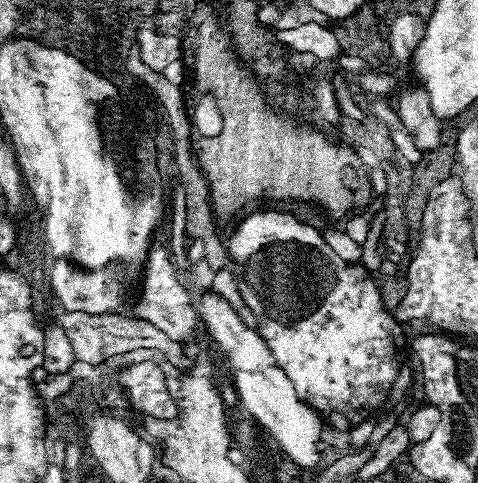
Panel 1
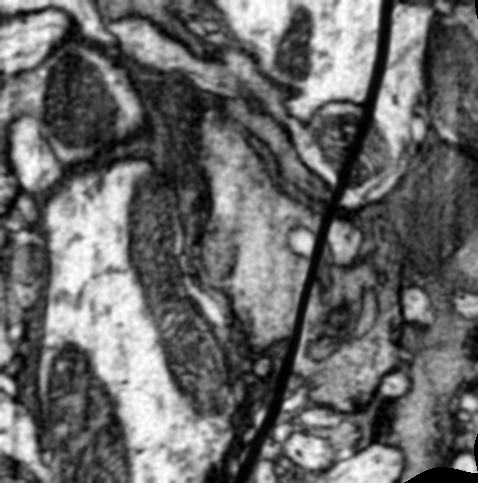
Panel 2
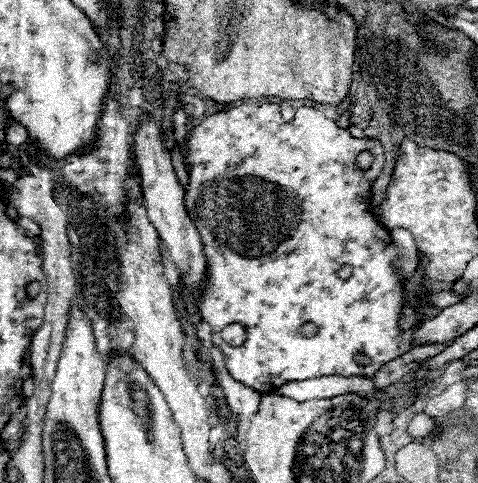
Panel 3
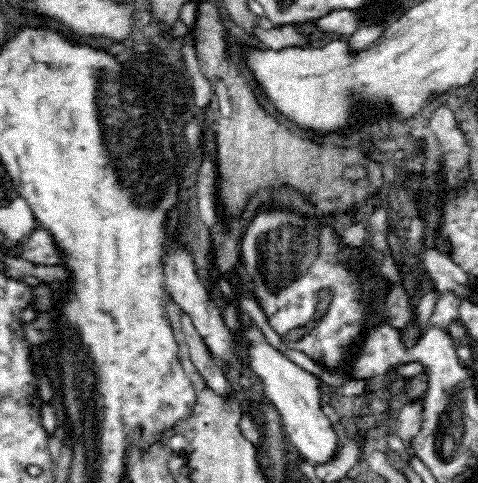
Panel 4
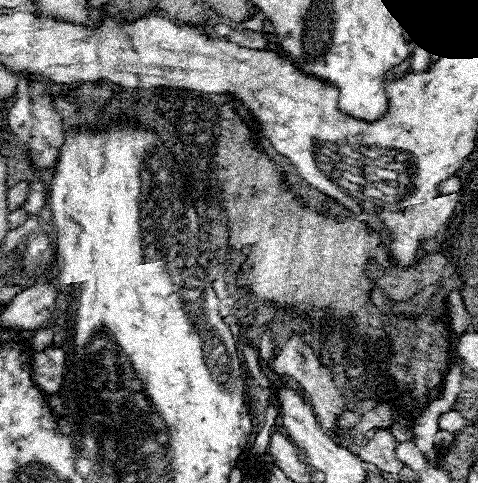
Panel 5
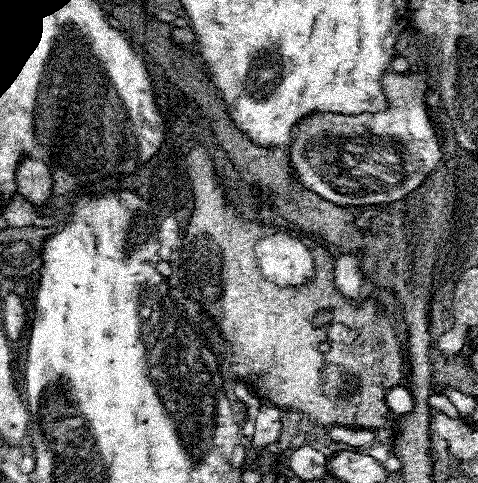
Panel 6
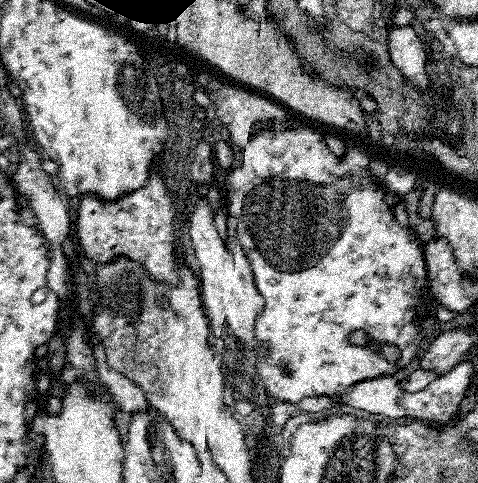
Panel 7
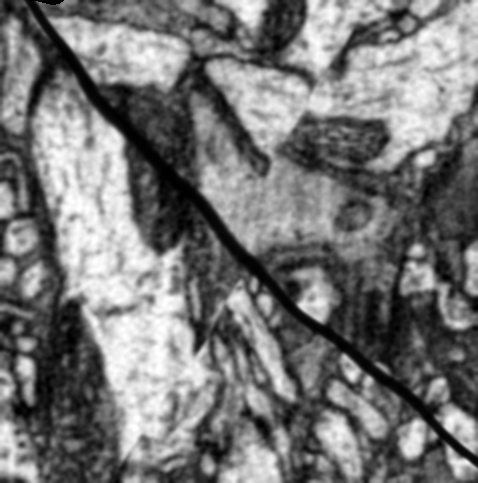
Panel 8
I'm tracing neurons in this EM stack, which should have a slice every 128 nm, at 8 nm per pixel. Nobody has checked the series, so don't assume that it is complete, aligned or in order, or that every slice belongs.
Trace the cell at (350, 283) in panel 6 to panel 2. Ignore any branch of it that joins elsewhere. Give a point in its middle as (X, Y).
(344, 243)

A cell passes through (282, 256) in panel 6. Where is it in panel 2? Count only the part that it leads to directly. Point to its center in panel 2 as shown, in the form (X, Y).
(303, 243)

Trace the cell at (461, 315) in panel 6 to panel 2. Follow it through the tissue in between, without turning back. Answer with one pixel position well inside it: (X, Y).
(467, 304)

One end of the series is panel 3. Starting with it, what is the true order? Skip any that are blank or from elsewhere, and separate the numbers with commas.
3, 7, 1, 4, 8, 5, 2, 6

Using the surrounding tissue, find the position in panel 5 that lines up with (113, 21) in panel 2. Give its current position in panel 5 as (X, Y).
(130, 38)

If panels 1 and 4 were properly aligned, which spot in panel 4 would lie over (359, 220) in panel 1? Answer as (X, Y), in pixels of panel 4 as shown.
(364, 184)

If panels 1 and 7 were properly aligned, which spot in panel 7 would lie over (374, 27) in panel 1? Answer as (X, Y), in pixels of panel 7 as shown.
(377, 8)

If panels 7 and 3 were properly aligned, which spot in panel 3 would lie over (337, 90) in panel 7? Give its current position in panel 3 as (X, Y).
(316, 54)

